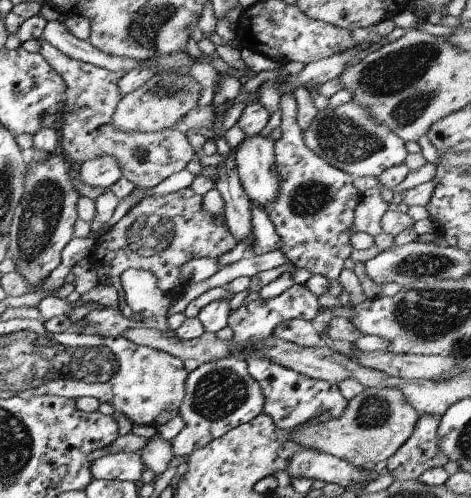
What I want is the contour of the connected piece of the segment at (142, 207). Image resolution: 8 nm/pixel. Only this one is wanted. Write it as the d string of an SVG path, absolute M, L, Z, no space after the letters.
M183 188L172 194L165 196L147 196L140 202L137 202L127 214L118 222L115 222L106 234L101 234L95 239L95 247L92 253L87 257L90 264L93 265L93 270L97 274L97 283L101 286L113 286L118 295L119 310L127 318L130 318L130 310L126 303L121 299L123 292L120 286L120 275L127 268L135 268L151 272L157 280L157 288L165 294L178 295L182 291L182 287L186 284L179 270L181 266L189 260L199 259L202 257L217 259L222 254L232 250L237 242L231 237L225 227L222 216L211 216L209 212L205 212L201 208L202 195L196 194L193 188Z

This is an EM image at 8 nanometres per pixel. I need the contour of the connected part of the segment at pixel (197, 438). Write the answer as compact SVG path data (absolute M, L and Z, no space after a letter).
M225 356L199 364L185 378L184 398L178 410L178 416L185 426L169 441L173 457L199 450L229 430L250 422L263 411L262 405L263 396L259 386L247 374L245 362L238 357Z

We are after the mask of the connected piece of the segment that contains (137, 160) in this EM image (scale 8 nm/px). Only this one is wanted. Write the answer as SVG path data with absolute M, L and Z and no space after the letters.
M42 37L38 54L61 76L65 84L65 104L58 122L58 144L63 156L75 167L86 164L97 156L115 156L120 175L134 187L151 188L169 175L185 169L191 155L185 135L177 130L164 129L151 133L119 132L111 126L111 114L122 96L117 92L117 80L124 72L109 72L85 62L65 57Z

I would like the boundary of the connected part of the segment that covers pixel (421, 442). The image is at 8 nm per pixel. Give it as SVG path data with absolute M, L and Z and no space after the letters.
M423 414L418 416L413 432L401 447L387 458L385 472L394 480L417 480L425 470L443 467L447 456L437 448L437 424L440 417Z

